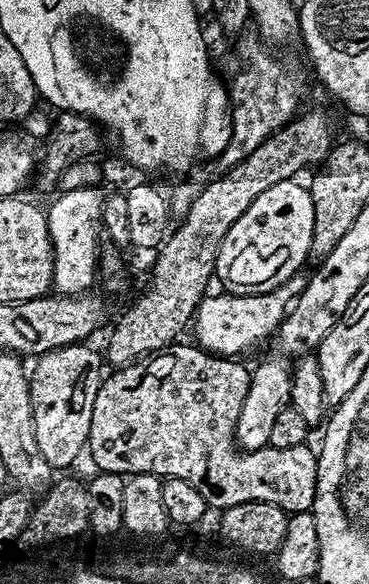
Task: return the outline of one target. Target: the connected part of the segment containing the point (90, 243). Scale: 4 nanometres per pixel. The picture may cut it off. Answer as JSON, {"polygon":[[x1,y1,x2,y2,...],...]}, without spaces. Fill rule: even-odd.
{"polygon":[[90,187,62,192,57,196,58,200,45,212,51,246,53,247,53,288,62,296,79,296,88,293,92,289,89,287,93,284,93,275,95,277,98,275,97,249,99,239,97,240,97,232,99,236,98,221,101,219,103,196,97,191,96,187]]}

